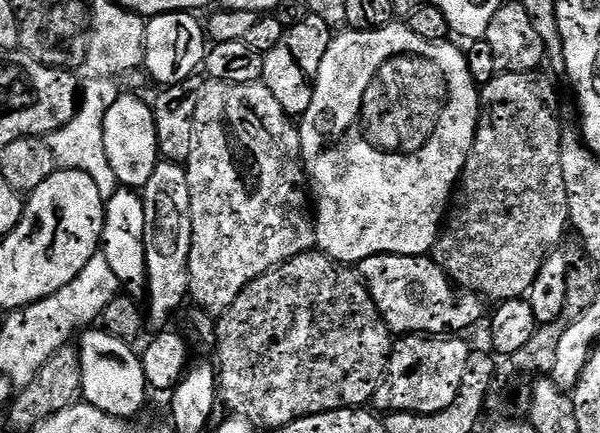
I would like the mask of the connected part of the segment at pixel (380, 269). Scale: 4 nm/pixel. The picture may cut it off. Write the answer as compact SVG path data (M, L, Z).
M382 253L360 261L357 272L366 283L377 311L383 316L383 322L392 334L426 335L428 337L463 335L466 334L466 329L473 328L483 317L484 298L478 293L452 285L445 271L441 271L441 267L437 267L437 263L430 256L410 257L409 255Z

